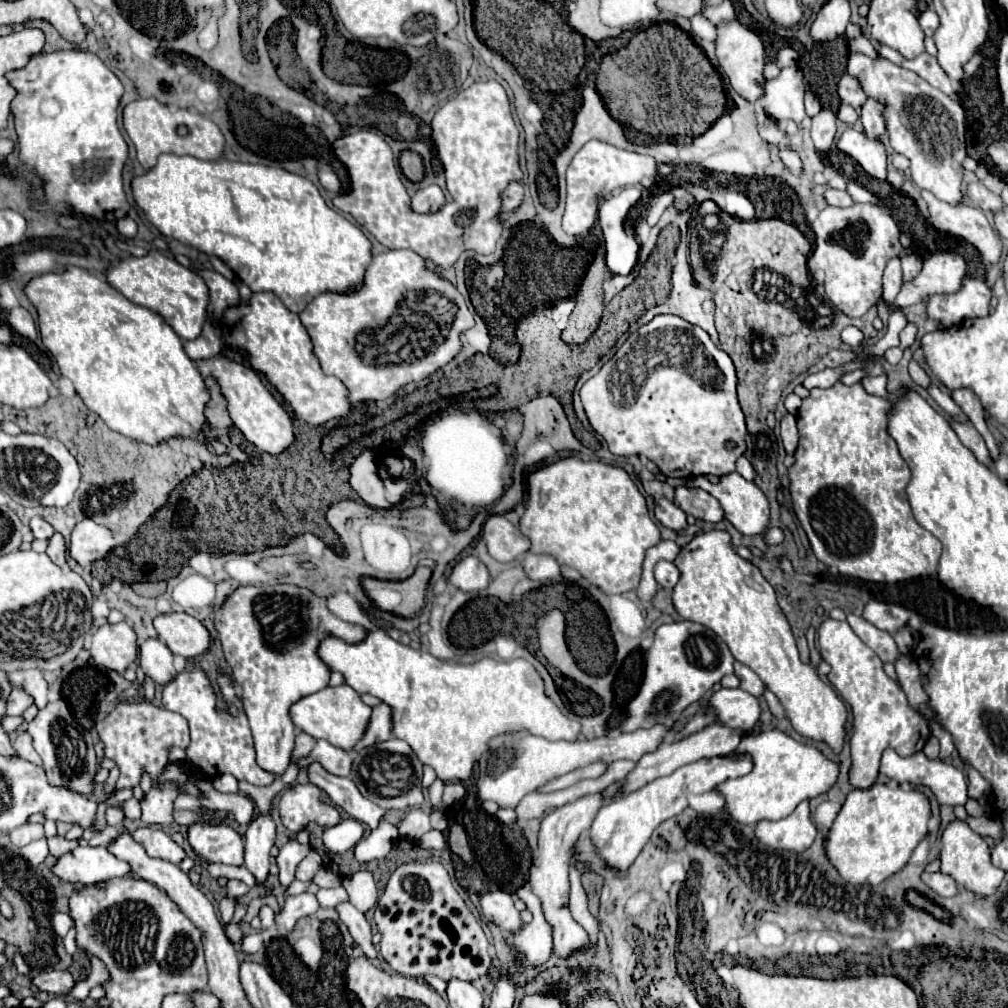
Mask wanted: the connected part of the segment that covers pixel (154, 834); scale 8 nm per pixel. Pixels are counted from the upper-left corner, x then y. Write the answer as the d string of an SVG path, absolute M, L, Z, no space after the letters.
M143 827L143 829L137 829L135 833L131 833L133 839L143 845L143 849L147 851L149 857L153 859L163 859L163 861L169 861L173 865L179 865L187 853L183 851L183 847L179 847L165 831L161 829L155 829L155 827Z

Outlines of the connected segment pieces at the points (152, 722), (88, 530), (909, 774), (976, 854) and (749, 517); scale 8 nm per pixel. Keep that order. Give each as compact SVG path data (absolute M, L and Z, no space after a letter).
M149 701L119 703L101 723L95 725L97 733L105 745L105 757L113 759L121 771L117 779L117 789L135 787L141 777L141 769L147 771L153 779L167 767L167 745L187 747L189 727L187 721L163 707L155 707Z
M83 519L75 525L69 539L69 555L81 565L87 567L109 555L119 545L127 545L127 541L119 541L115 533L107 527L97 525L93 519Z
M885 751L883 753L883 759L881 759L881 773L903 783L911 783L911 785L925 785L929 787L937 801L941 805L949 805L949 807L957 807L957 805L965 805L969 795L967 795L967 781L965 781L965 775L963 771L955 769L953 765L947 765L945 761L931 761L927 759L921 751L911 755L911 757L899 757L895 751Z
M953 821L945 833L943 833L943 847L941 847L941 873L949 875L955 879L955 883L979 897L989 897L993 895L1003 877L1005 871L999 871L997 867L991 865L991 855L989 855L989 847L985 843L985 839L981 835L977 835L967 823L963 821Z
M733 471L733 473L723 475L717 485L709 483L705 477L695 477L691 481L691 485L701 487L707 493L711 493L721 503L721 507L725 511L725 517L733 523L733 527L739 533L743 533L743 535L761 535L761 533L767 531L767 527L769 527L769 501L767 501L763 491L755 483L743 479L739 473Z

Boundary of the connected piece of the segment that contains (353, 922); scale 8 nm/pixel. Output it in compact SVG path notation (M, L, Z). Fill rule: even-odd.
M341 903L337 905L337 913L341 917L341 921L349 927L351 937L355 939L355 945L363 951L363 955L367 959L377 959L377 949L371 943L371 927L365 919L363 913L359 913L351 903Z

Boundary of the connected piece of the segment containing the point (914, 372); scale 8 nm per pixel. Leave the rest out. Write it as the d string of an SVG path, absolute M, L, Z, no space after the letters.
M911 361L911 363L909 363L909 375L911 375L911 379L913 379L917 385L921 385L923 389L927 389L929 383L931 383L931 379L929 379L927 373L917 365L917 361Z

